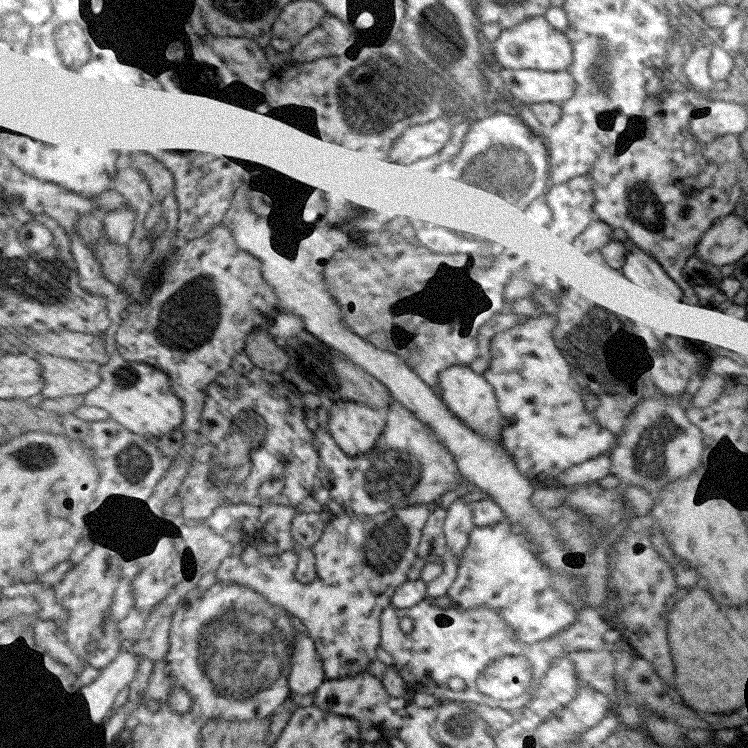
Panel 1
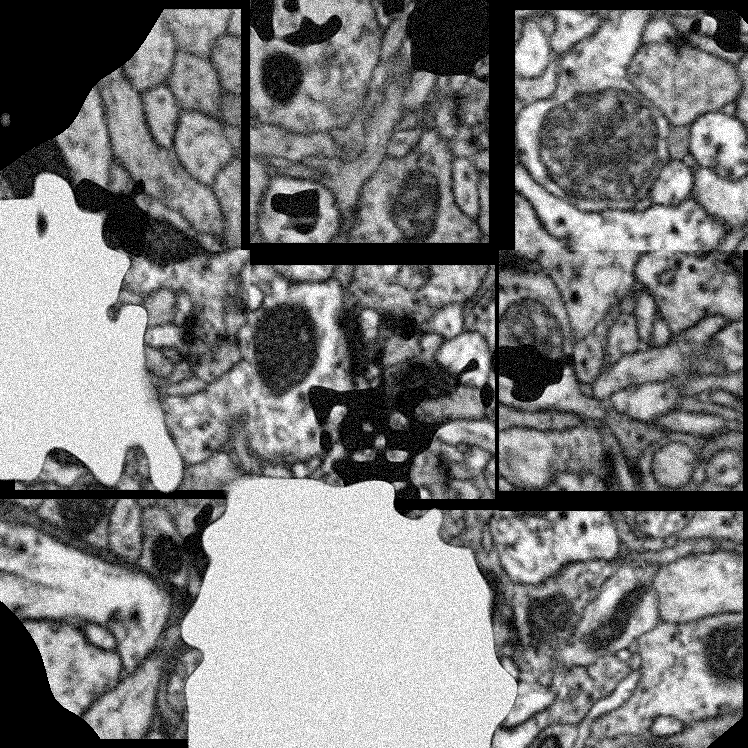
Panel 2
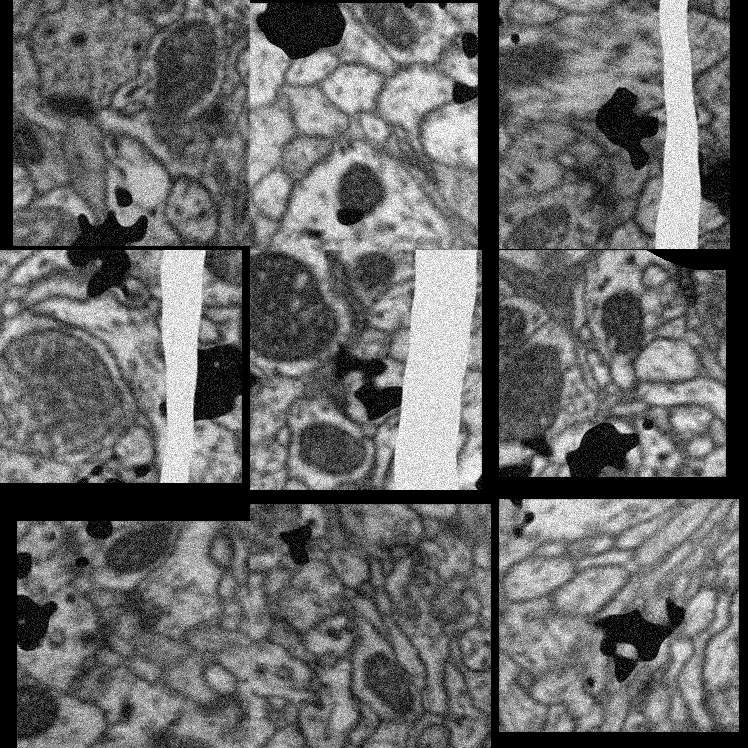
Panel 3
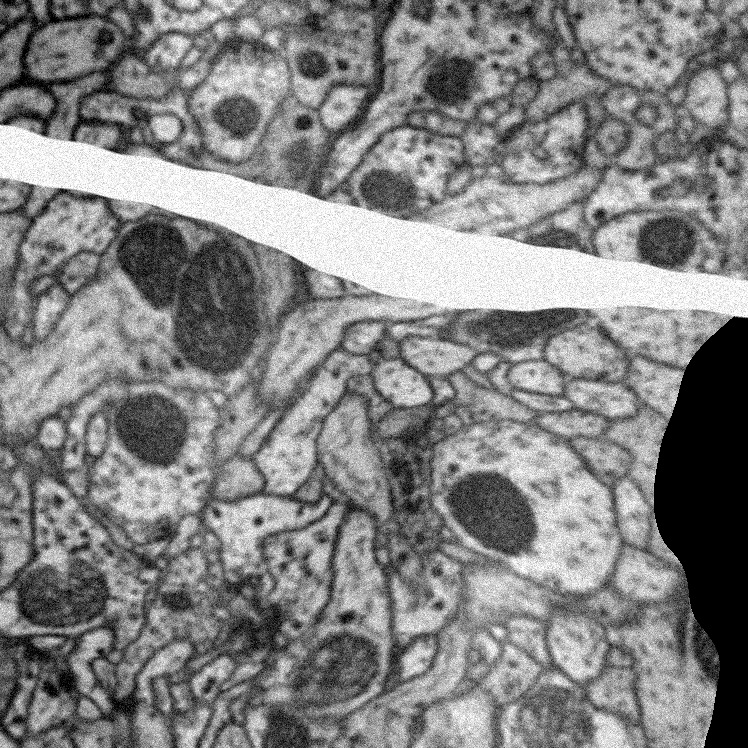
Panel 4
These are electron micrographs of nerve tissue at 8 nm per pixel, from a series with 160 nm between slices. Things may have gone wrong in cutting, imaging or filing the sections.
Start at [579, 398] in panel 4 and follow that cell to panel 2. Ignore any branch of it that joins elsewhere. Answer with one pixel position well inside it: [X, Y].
[161, 110]

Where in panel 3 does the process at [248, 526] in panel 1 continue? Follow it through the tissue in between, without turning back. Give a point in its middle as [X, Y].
[55, 258]

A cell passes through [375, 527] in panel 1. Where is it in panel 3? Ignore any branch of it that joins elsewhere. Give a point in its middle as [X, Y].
[154, 365]

